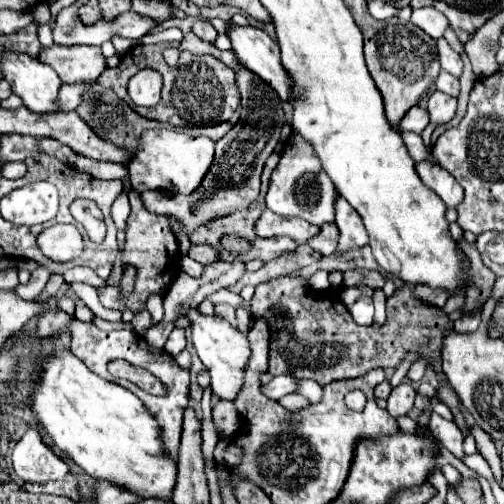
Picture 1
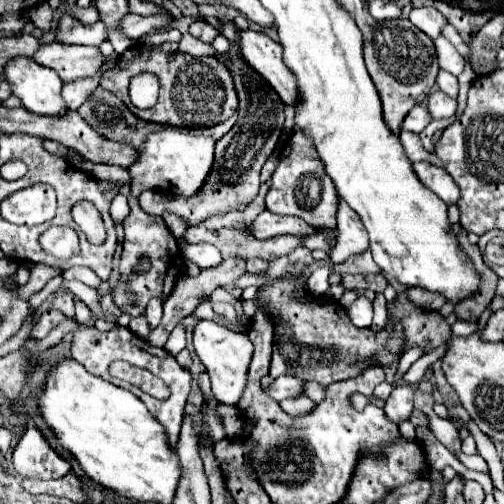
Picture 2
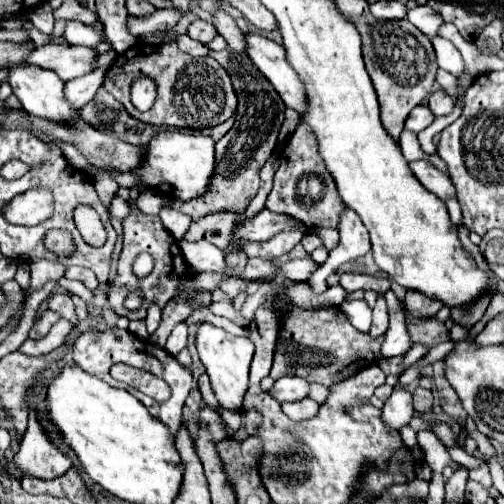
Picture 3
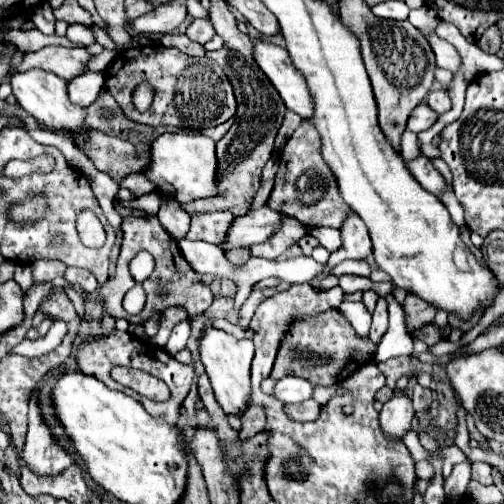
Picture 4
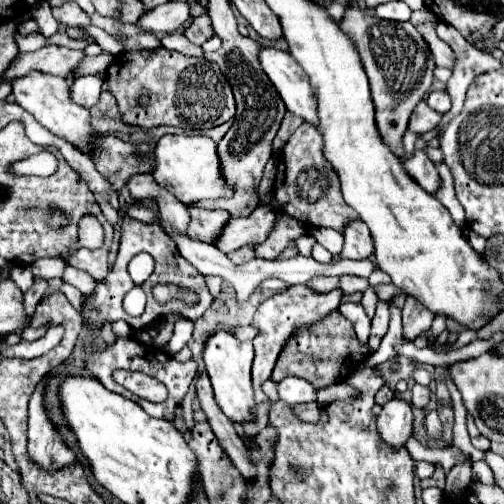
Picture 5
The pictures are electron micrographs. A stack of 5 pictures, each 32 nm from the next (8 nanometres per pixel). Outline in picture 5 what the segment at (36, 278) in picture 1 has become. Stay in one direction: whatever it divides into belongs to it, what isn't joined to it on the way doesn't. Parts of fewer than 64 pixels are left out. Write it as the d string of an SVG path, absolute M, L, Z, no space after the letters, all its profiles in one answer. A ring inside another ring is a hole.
M43 258L32 264L34 276L40 276L46 281L61 277L65 267L66 263L60 258Z

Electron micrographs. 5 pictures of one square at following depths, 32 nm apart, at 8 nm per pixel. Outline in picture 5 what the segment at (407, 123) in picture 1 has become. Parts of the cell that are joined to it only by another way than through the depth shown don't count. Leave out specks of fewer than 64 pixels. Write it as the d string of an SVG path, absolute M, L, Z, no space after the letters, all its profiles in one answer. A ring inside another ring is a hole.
M422 100L422 102L416 106L416 112L412 112L412 120L410 120L408 130L416 132L416 134L424 134L424 132L434 130L440 122L442 122L442 114L434 112L434 110Z

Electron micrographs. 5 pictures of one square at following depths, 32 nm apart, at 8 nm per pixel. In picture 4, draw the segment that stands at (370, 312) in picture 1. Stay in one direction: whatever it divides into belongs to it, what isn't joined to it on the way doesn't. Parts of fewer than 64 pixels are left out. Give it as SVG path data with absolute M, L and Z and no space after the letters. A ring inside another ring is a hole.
M342 302L340 304L340 308L338 308L348 320L350 320L350 324L354 326L354 330L356 330L356 334L358 336L368 336L368 330L370 330L370 312L366 310L366 306L362 304L362 302Z

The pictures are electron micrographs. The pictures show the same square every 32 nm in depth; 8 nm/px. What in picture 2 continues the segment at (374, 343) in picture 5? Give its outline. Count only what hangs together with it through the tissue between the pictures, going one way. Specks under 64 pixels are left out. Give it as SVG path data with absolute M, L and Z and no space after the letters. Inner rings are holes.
M376 294L374 300L374 322L370 326L372 332L380 332L388 326L388 308L386 308L386 298L384 294Z

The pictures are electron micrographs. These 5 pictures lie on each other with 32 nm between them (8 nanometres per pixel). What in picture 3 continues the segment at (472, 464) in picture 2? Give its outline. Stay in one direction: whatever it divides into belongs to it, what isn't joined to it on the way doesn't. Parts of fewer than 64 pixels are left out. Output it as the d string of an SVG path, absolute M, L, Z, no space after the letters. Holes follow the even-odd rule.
M454 446L454 448L448 448L448 454L450 454L450 458L454 460L454 462L458 462L458 464L464 464L464 466L478 466L478 464L482 464L480 460L476 460L476 458L472 458L470 454L466 454L462 448L458 448L458 446Z

